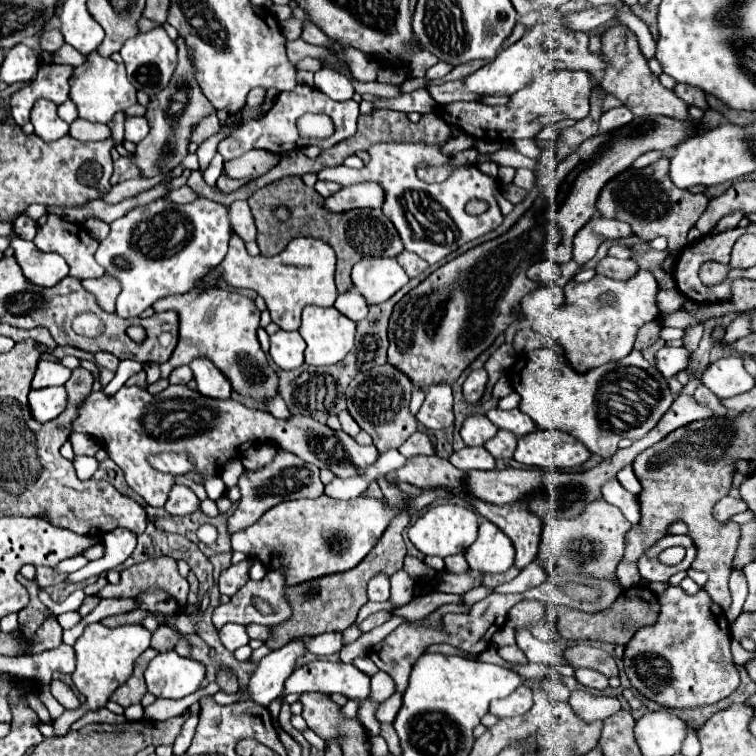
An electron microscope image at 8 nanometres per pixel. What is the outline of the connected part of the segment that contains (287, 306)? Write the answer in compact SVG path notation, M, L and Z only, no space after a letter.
M232 231L226 259L218 267L212 267L210 273L218 271L228 285L254 289L266 301L272 321L280 325L282 330L296 331L301 325L302 309L306 305L320 305L320 307L334 305L338 297L338 291L334 287L334 265L336 265L334 251L320 239L296 237L278 255L252 257L248 255L244 241Z

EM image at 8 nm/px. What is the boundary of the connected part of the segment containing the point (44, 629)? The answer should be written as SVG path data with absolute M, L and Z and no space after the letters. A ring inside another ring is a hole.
M50 615L42 623L34 641L26 639L26 645L30 645L30 653L40 653L40 651L46 651L46 649L54 649L60 643L62 643L62 627L60 627L56 615Z

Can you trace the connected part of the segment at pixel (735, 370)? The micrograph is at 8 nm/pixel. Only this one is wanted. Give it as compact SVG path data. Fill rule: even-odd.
M738 355L722 357L712 363L700 377L700 381L720 399L736 397L754 387L754 377L750 377Z

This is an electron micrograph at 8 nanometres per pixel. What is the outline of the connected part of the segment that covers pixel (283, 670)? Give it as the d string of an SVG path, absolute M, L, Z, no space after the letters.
M302 639L290 641L288 645L284 645L276 651L270 651L258 663L258 669L252 673L252 677L244 689L246 699L250 699L262 707L268 707L270 701L274 701L276 697L282 695L286 679L296 669L296 659L300 659L306 653L308 653L306 641L302 641Z

